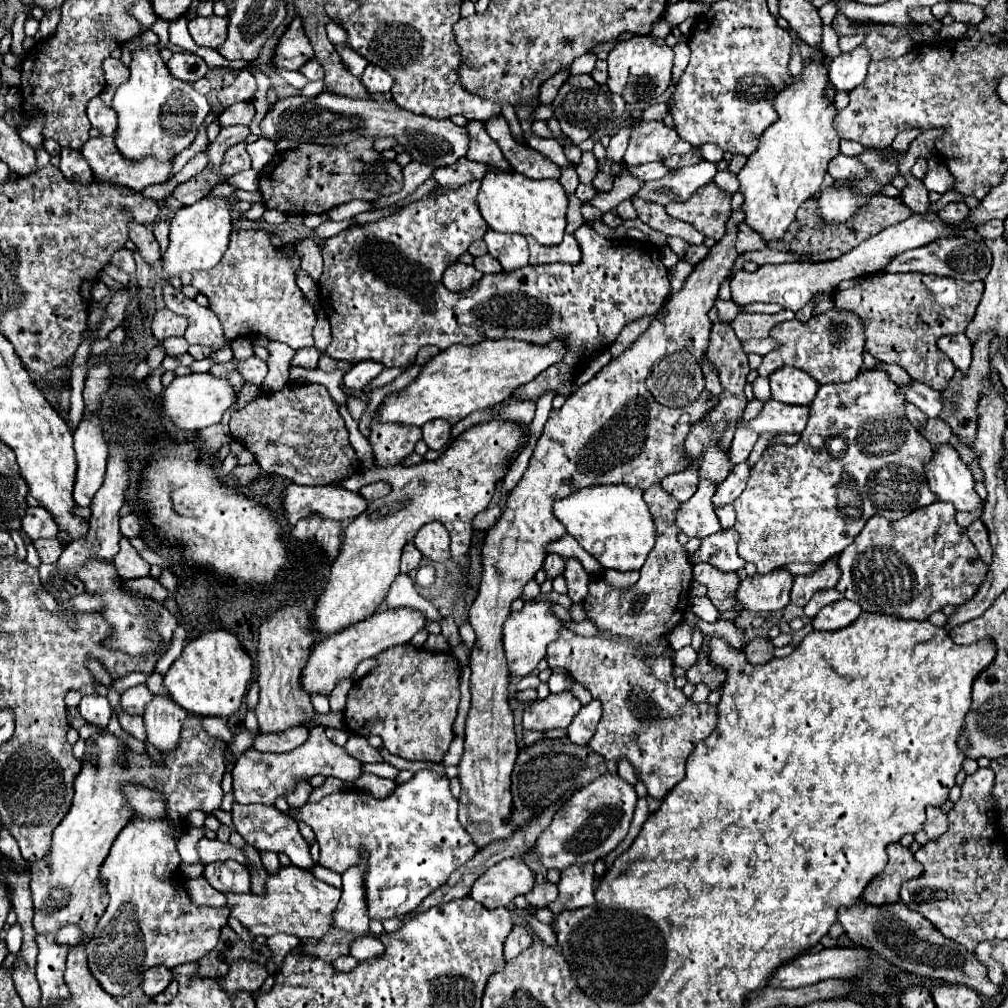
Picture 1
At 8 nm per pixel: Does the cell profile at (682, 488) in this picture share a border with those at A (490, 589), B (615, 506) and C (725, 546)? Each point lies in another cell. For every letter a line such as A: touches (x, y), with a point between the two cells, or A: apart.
A: touches (672, 473)
B: apart
C: apart

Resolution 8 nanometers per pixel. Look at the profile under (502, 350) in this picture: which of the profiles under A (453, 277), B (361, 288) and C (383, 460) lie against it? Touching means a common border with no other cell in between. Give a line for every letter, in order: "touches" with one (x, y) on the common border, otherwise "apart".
A: apart
B: touches (508, 338)
C: touches (395, 423)

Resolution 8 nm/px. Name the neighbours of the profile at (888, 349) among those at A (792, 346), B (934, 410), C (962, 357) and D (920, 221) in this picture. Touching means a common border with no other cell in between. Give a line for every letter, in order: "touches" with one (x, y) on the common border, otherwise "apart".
A: touches (861, 320)
B: touches (927, 385)
C: touches (944, 352)
D: touches (854, 278)

